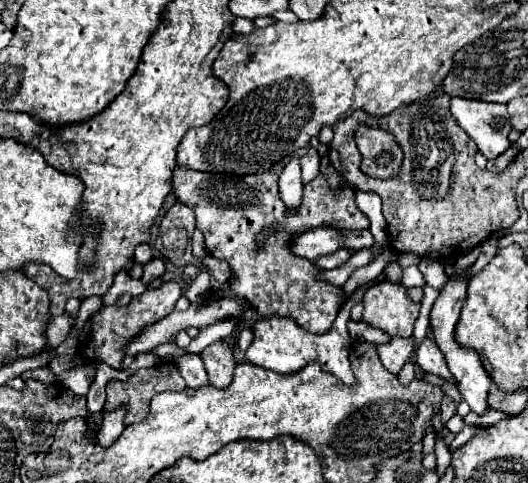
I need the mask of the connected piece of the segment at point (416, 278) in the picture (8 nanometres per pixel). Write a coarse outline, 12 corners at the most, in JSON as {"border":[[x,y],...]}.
{"border":[[417,265],[403,269],[405,287],[425,287],[425,277]]}

